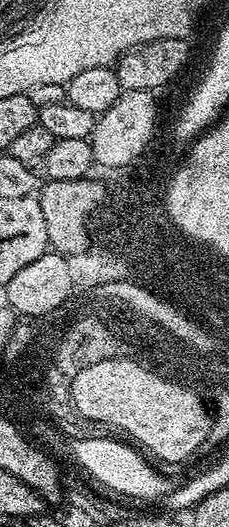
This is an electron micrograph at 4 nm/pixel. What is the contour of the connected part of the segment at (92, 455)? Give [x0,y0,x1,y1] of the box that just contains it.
[25,419,172,500]

